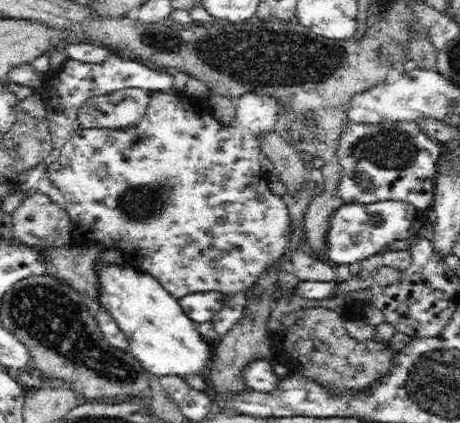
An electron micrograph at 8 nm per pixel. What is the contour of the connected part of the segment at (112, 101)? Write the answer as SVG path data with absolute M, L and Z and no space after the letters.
M126 88L93 96L77 112L79 127L125 129L139 124L149 106L150 95L143 88Z

